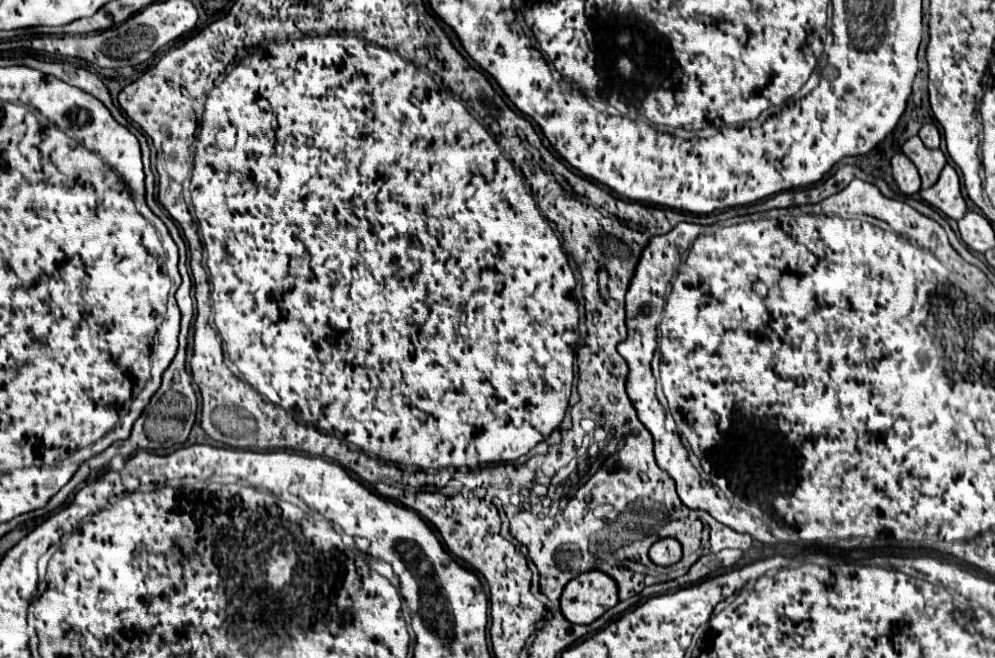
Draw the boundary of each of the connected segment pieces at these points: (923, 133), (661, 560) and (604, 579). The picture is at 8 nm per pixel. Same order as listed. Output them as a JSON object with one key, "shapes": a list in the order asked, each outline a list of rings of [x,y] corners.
{"shapes":[[[[925,124],[919,130],[919,138],[923,140],[923,144],[927,148],[939,148],[939,144],[941,144],[941,134],[939,134],[939,130],[937,130],[935,124]]],[[[677,538],[657,540],[649,550],[649,558],[657,566],[673,566],[673,564],[677,564],[681,560],[681,544],[679,544],[679,540]]],[[[599,570],[573,578],[561,594],[561,614],[571,624],[591,624],[617,604],[617,584]]]]}

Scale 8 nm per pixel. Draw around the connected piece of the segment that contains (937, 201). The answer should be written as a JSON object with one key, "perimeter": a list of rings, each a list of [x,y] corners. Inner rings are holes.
{"perimeter":[[[947,164],[939,176],[939,180],[927,188],[927,190],[919,190],[919,196],[939,208],[943,214],[947,214],[949,218],[953,220],[959,220],[963,218],[967,206],[965,206],[965,200],[961,196],[961,184],[959,184],[959,176],[955,172],[955,168],[951,164]]]}

